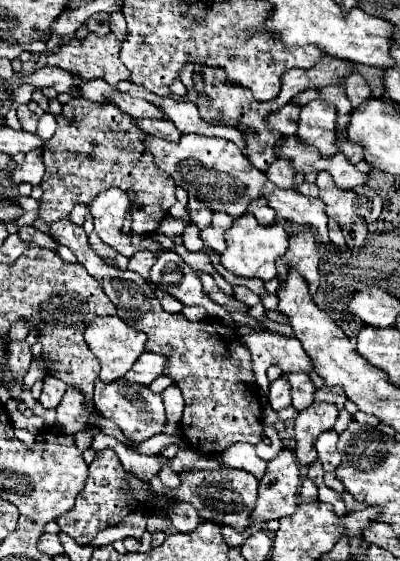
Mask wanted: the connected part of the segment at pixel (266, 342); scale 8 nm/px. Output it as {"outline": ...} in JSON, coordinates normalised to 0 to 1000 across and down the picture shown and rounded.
{"outline":[[[635,590],[625,597],[605,597],[605,611],[630,633],[630,661],[660,704],[670,701],[665,658],[675,651],[735,665],[775,665],[785,658],[775,636],[740,601],[715,604],[680,590]]]}

